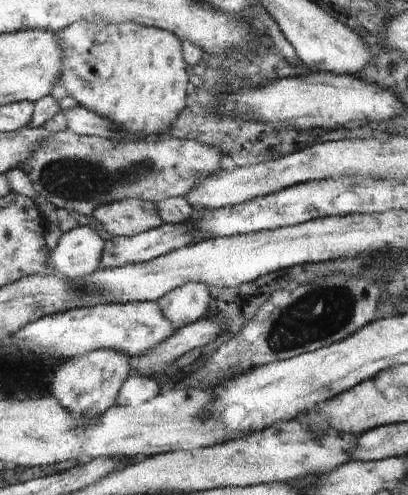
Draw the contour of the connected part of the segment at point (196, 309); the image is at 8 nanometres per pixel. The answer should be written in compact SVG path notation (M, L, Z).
M189 282L159 298L158 303L168 320L180 328L208 315L209 287L204 283Z

